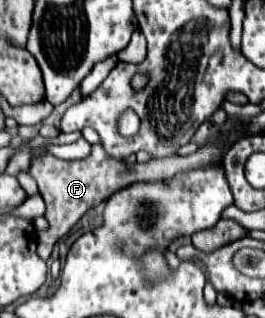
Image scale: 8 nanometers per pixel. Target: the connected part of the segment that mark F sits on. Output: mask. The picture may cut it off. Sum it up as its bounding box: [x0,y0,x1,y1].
[28,143,228,261]

